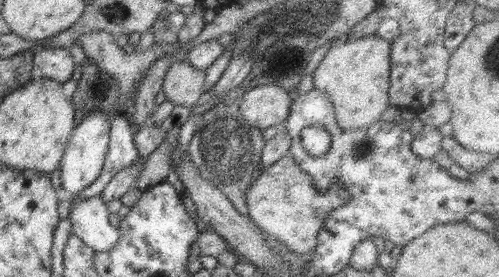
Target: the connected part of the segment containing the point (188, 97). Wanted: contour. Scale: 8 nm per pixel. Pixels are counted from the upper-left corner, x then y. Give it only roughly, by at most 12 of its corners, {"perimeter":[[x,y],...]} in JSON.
{"perimeter":[[175,59],[162,90],[192,109],[206,92],[204,71]]}

